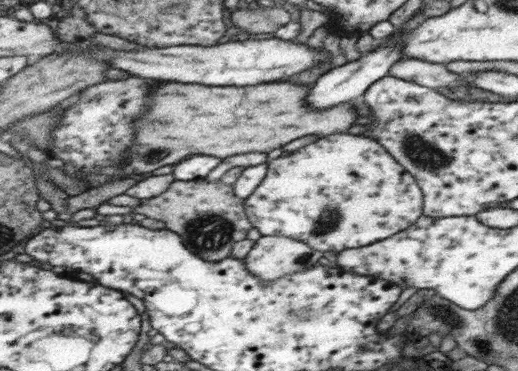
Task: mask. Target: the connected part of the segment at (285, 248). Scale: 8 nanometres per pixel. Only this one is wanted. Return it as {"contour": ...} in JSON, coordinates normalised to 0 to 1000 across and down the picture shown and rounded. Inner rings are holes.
{"contour":[[[504,636],[488,652],[485,671],[465,704],[492,747],[508,757],[531,757],[548,741],[598,725],[608,717],[608,709],[614,709],[616,693],[620,693],[620,682],[604,677],[600,663],[581,655],[581,650],[566,650],[554,639]]]}

